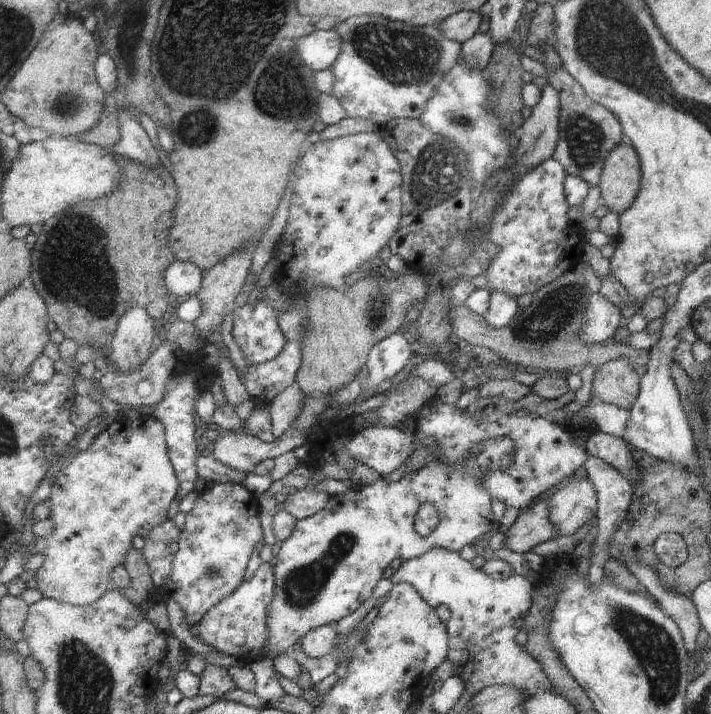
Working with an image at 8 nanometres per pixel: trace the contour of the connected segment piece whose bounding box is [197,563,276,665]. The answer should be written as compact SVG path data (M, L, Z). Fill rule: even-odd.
M262 563L251 580L243 584L225 600L214 606L203 617L198 626L198 637L201 637L207 644L226 655L243 659L249 664L266 658L264 654L268 644L268 610L271 609L272 600L276 593L276 571L273 563Z

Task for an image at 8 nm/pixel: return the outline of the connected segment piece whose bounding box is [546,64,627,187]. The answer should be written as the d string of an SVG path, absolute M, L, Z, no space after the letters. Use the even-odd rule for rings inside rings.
M562 64L554 72L546 71L546 74L548 83L558 90L561 103L561 134L553 159L565 167L568 176L580 176L589 187L597 187L608 154L627 140L621 134L619 120L612 111L593 102L585 94L584 86Z

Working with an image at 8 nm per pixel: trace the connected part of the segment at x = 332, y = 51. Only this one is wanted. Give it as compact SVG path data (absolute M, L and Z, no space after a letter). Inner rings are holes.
M323 26L297 40L295 48L314 71L331 69L342 54L342 36L332 26Z

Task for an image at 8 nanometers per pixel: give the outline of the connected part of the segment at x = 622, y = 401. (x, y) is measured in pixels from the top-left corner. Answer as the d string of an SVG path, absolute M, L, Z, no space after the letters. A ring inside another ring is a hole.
M625 358L600 364L591 385L593 401L629 410L640 390L640 377Z

